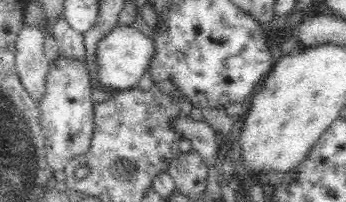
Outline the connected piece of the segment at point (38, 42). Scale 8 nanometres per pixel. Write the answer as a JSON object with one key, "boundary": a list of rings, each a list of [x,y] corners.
{"boundary":[[[25,26],[17,36],[16,69],[25,90],[39,103],[45,98],[50,62],[44,53],[44,34],[37,27]]]}

